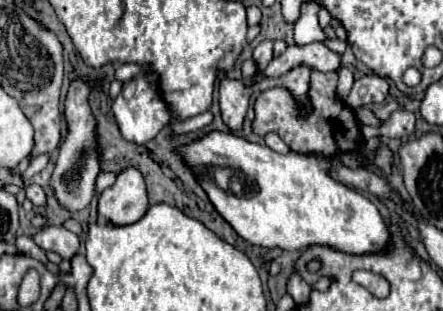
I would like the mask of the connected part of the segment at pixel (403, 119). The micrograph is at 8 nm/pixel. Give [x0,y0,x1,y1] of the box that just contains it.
[361,110,415,140]

